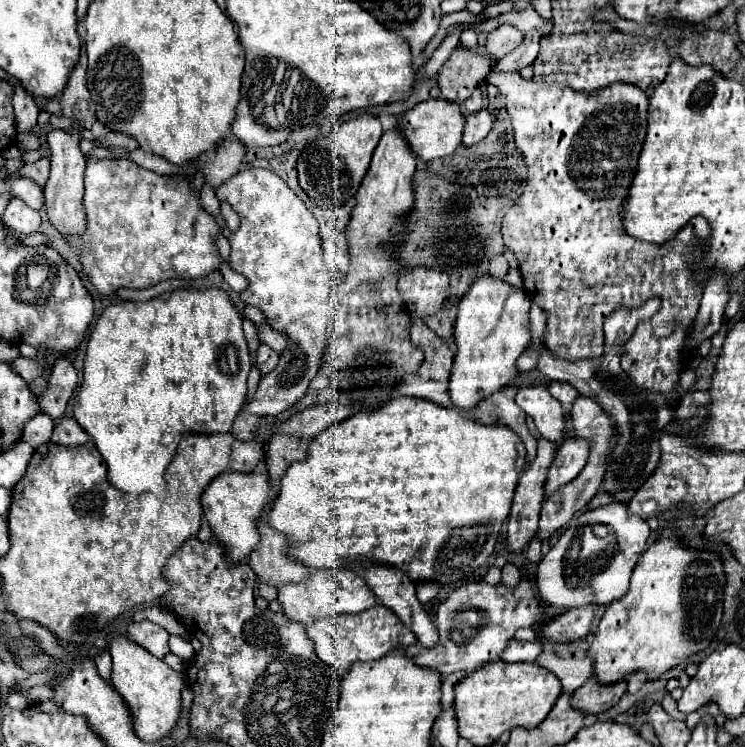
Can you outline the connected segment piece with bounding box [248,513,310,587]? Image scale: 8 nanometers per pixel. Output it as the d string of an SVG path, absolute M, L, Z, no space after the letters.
M266 513L258 519L258 531L260 543L248 555L248 563L258 581L270 587L280 587L284 583L302 583L310 577L306 567L284 555L288 547L286 537L266 523Z

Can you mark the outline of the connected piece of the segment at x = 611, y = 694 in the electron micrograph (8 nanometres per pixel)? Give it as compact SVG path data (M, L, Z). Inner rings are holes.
M592 677L572 695L570 705L572 709L578 709L586 715L598 715L614 707L614 703L618 703L624 693L626 693L624 683L618 683L614 687L600 687Z

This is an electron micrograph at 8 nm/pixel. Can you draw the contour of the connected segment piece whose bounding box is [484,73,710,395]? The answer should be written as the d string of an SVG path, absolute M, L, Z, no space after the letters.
M488 73L486 83L492 83L506 99L506 109L508 109L508 115L512 119L512 127L514 127L514 139L516 139L516 147L518 151L524 155L524 161L528 165L528 179L526 179L526 189L524 193L516 199L516 203L512 205L512 209L508 211L508 215L504 217L504 223L502 223L502 235L504 235L504 243L506 247L516 255L518 259L518 265L520 265L520 273L522 273L522 279L524 279L524 291L526 295L536 303L540 305L546 315L548 315L548 325L546 325L546 347L550 349L550 353L558 359L570 359L570 361L578 361L578 359L594 359L594 357L600 357L604 353L604 333L602 333L602 323L604 319L620 309L620 307L640 307L644 305L648 299L652 297L660 297L662 301L662 307L660 311L650 317L648 321L640 321L630 337L630 341L626 341L624 345L624 353L620 357L620 365L622 369L634 379L634 383L642 389L648 389L648 391L658 391L662 395L672 395L676 393L676 385L678 385L678 379L680 379L680 373L682 373L682 365L684 361L692 355L692 349L686 347L686 341L688 341L688 333L690 333L690 327L692 327L692 321L698 313L698 307L700 307L700 299L702 299L702 291L698 291L698 287L702 287L700 283L695 283L694 268L695 263L698 263L703 255L702 243L710 235L710 226L704 217L698 215L693 217L690 222L681 229L676 237L664 245L656 245L644 241L638 241L630 235L626 235L624 227L622 227L622 221L620 221L620 207L626 199L626 193L628 193L628 187L630 187L630 181L636 173L636 161L640 157L640 151L642 151L642 143L644 143L644 137L646 137L646 119L648 119L648 97L646 93L636 87L636 85L630 85L630 83L612 83L604 89L596 89L592 93L584 93L584 91L574 91L570 85L528 85L526 79L522 79L520 73Z

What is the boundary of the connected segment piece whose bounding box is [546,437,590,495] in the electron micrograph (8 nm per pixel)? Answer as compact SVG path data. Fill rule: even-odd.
M578 437L566 439L562 447L556 451L554 463L548 471L546 495L570 483L584 469L588 461L588 453L590 453L590 443L586 439L578 439Z

